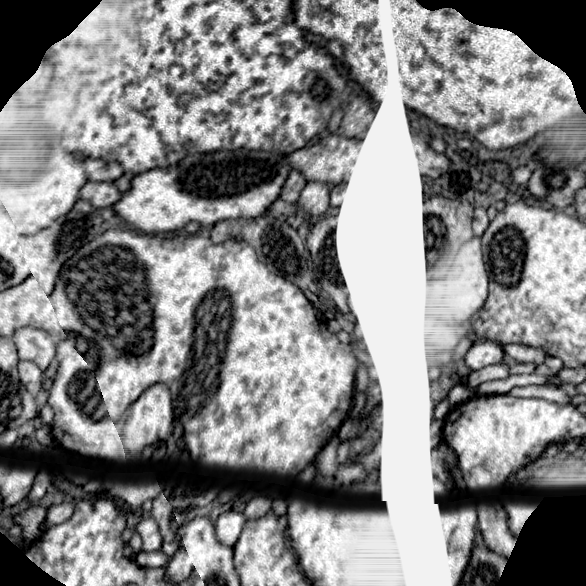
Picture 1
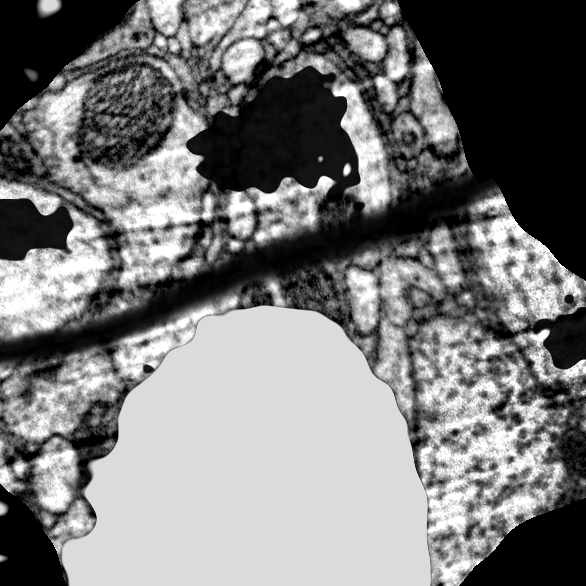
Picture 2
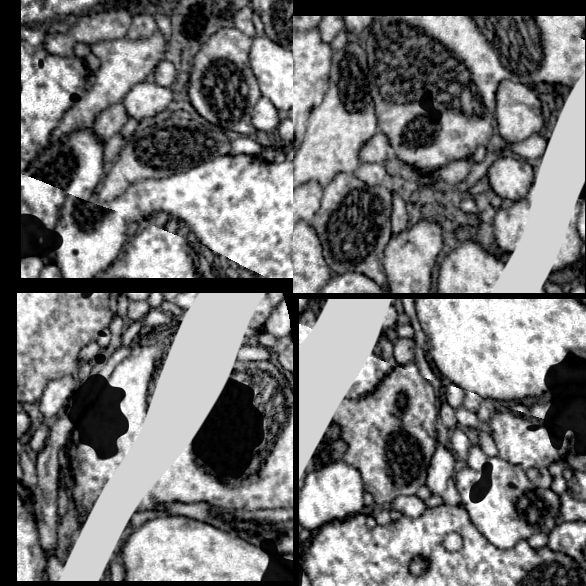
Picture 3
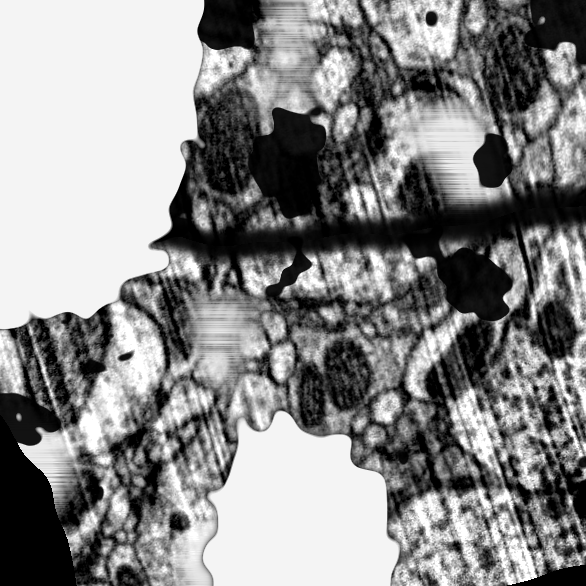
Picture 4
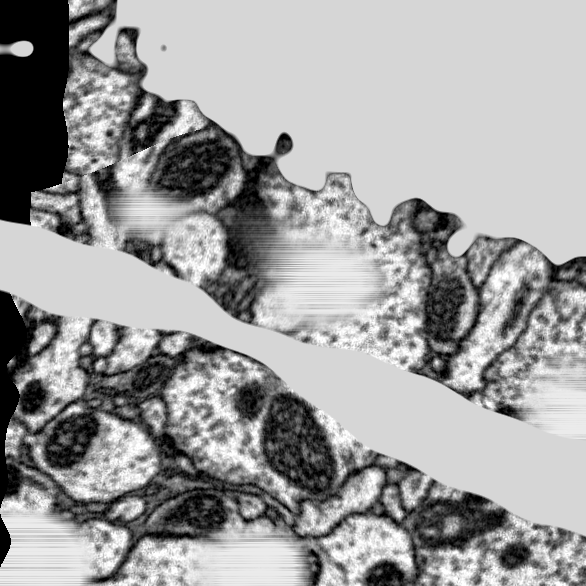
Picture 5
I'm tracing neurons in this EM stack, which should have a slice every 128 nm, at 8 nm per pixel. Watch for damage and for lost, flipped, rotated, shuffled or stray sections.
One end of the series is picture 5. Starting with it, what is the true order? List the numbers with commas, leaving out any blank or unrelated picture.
5, 4, 1, 3, 2

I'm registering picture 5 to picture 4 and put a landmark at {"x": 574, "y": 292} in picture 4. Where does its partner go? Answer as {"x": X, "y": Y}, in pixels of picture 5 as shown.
{"x": 453, "y": 524}

